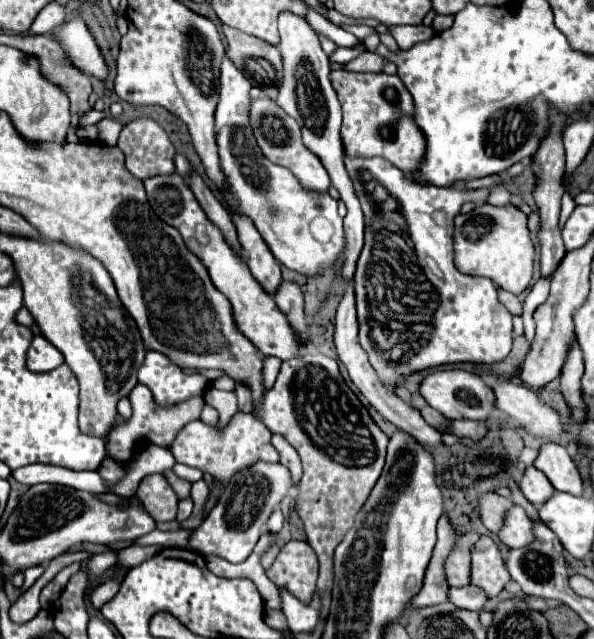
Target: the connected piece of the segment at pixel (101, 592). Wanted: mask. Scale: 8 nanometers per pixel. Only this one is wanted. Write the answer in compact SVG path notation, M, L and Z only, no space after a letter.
M114 578L106 580L104 584L100 584L100 586L90 594L90 600L92 600L94 608L96 608L96 610L100 610L104 602L108 602L110 598L114 598L114 596L116 596L118 588L120 588L120 582L118 582L118 580L114 580Z

